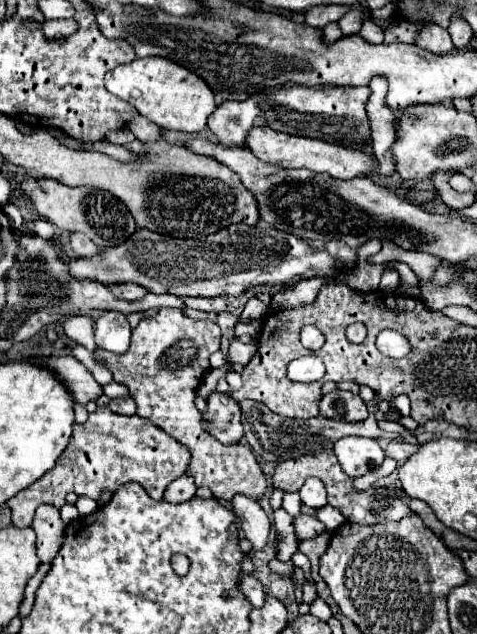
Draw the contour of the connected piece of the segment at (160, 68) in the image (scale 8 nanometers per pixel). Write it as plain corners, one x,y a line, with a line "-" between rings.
136,58
130,64
116,66
112,72
106,74
104,86
108,92
132,104
138,114
148,118
160,128
166,130
180,130
180,132
202,132
206,128
208,116
214,112
214,92
208,88
200,76
190,72
184,66
174,64
172,60
164,58

